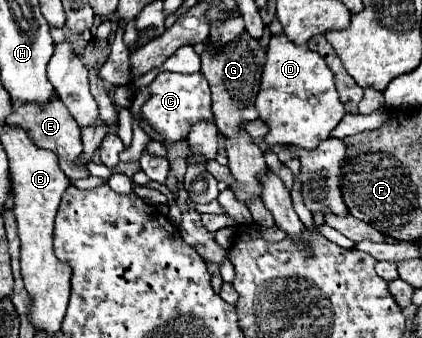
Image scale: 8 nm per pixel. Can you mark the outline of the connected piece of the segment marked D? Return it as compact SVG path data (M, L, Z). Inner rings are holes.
M286 35L270 39L256 109L258 119L268 125L268 133L262 137L266 145L300 145L304 149L316 149L328 139L346 113L324 59L306 45L290 43Z

